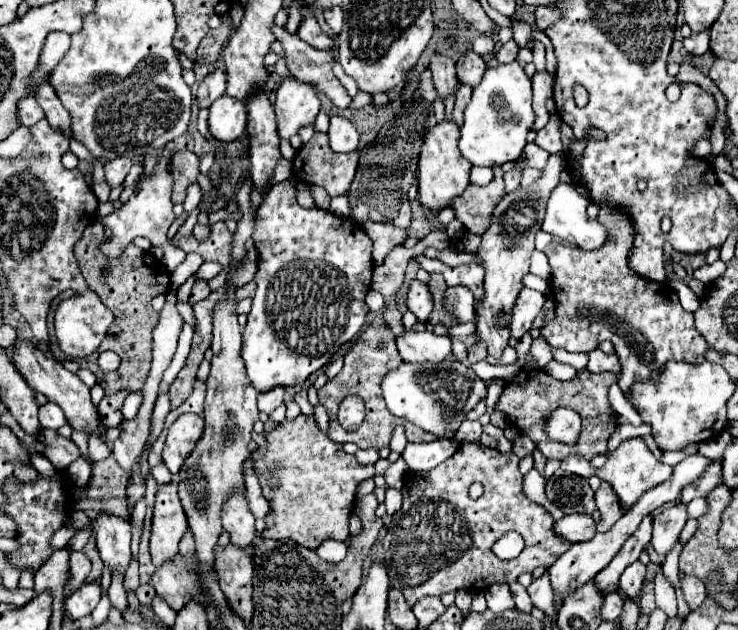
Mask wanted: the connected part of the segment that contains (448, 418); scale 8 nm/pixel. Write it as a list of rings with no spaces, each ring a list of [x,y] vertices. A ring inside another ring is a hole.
[[[443,360],[439,364],[405,362],[385,376],[383,396],[391,414],[407,418],[409,422],[441,438],[453,438],[459,424],[465,420],[465,414],[487,396],[487,386],[469,366],[455,360]]]

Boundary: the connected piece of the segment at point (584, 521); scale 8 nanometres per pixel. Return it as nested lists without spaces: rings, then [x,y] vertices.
[[[569,514],[553,524],[553,530],[569,542],[583,542],[595,536],[595,520],[589,514]]]

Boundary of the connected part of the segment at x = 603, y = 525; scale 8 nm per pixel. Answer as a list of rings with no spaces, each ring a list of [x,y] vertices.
[[[601,482],[601,488],[595,492],[595,500],[597,500],[597,508],[601,512],[601,520],[597,524],[597,532],[605,532],[611,530],[611,526],[621,518],[623,510],[621,504],[613,492],[613,488],[607,482]]]

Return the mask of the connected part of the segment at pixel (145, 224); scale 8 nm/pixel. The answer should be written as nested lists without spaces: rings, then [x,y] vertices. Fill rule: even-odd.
[[[163,152],[159,154],[147,154],[143,156],[143,180],[137,184],[135,192],[131,194],[129,202],[125,202],[121,208],[117,208],[113,214],[101,218],[101,222],[113,230],[113,238],[107,242],[107,254],[117,256],[133,238],[143,236],[147,238],[153,246],[161,246],[165,250],[165,266],[173,270],[185,260],[185,252],[179,248],[173,248],[167,238],[167,230],[171,222],[175,220],[173,212],[173,202],[171,202],[171,190],[173,190],[173,174],[169,174],[169,160],[171,156],[165,156]]]

